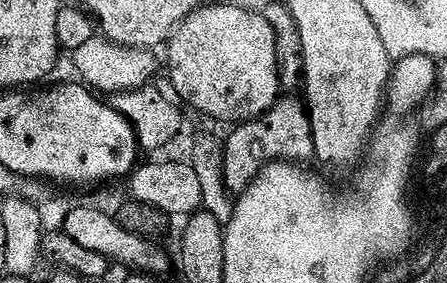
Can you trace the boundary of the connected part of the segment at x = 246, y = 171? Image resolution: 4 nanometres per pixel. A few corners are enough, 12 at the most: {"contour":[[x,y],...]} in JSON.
{"contour":[[279,96],[222,143],[222,174],[241,193],[268,161],[314,157],[303,100]]}

